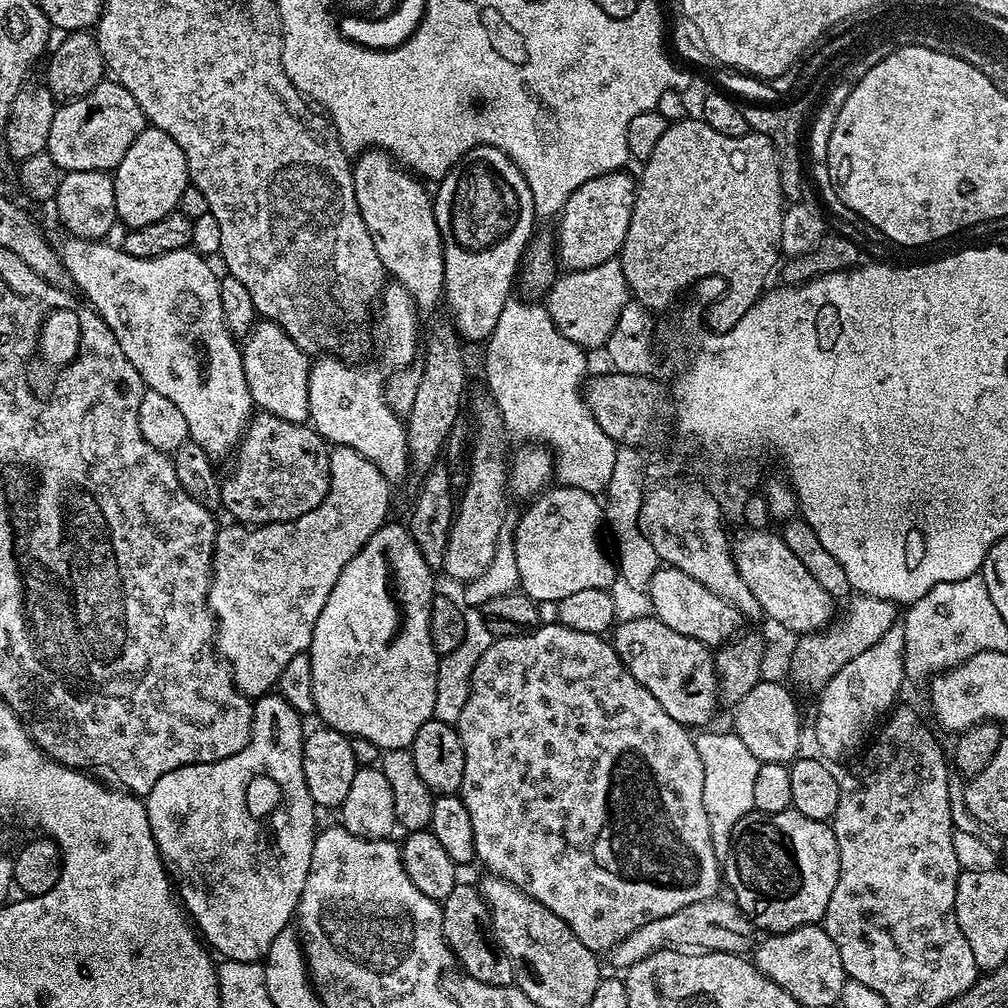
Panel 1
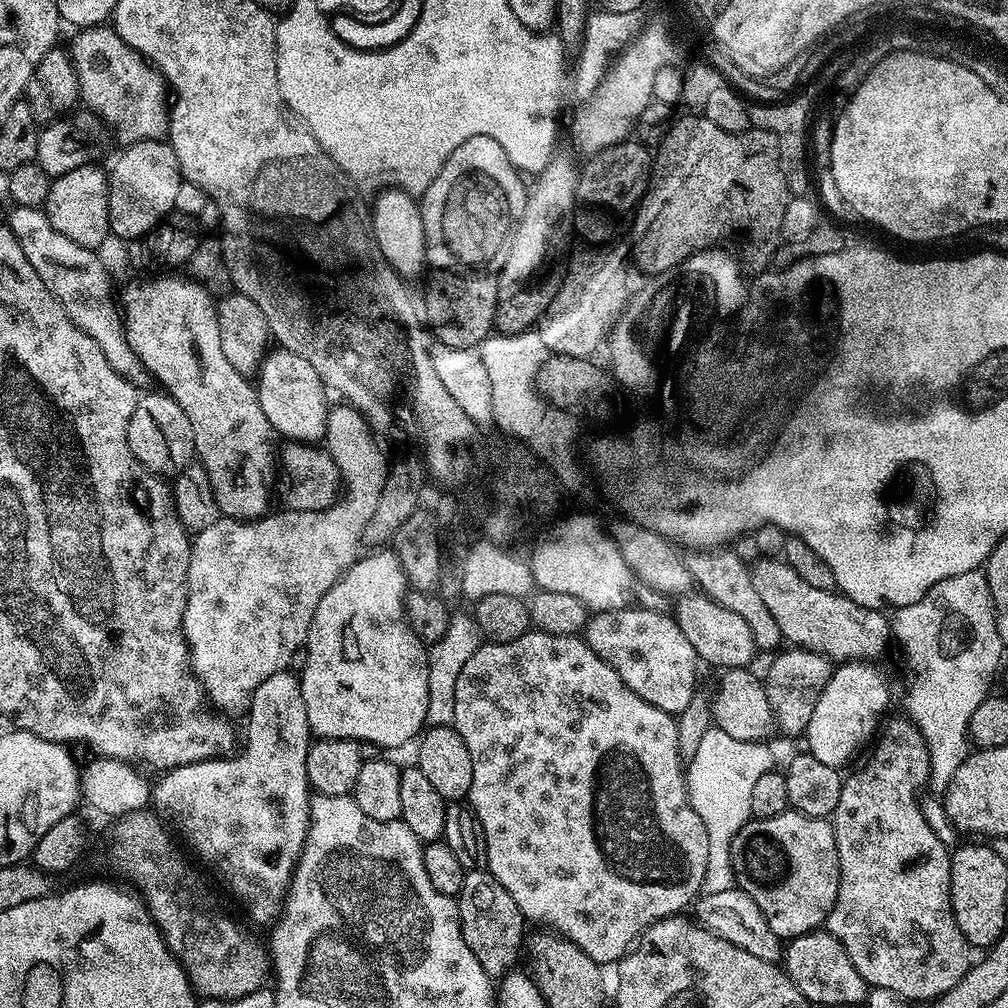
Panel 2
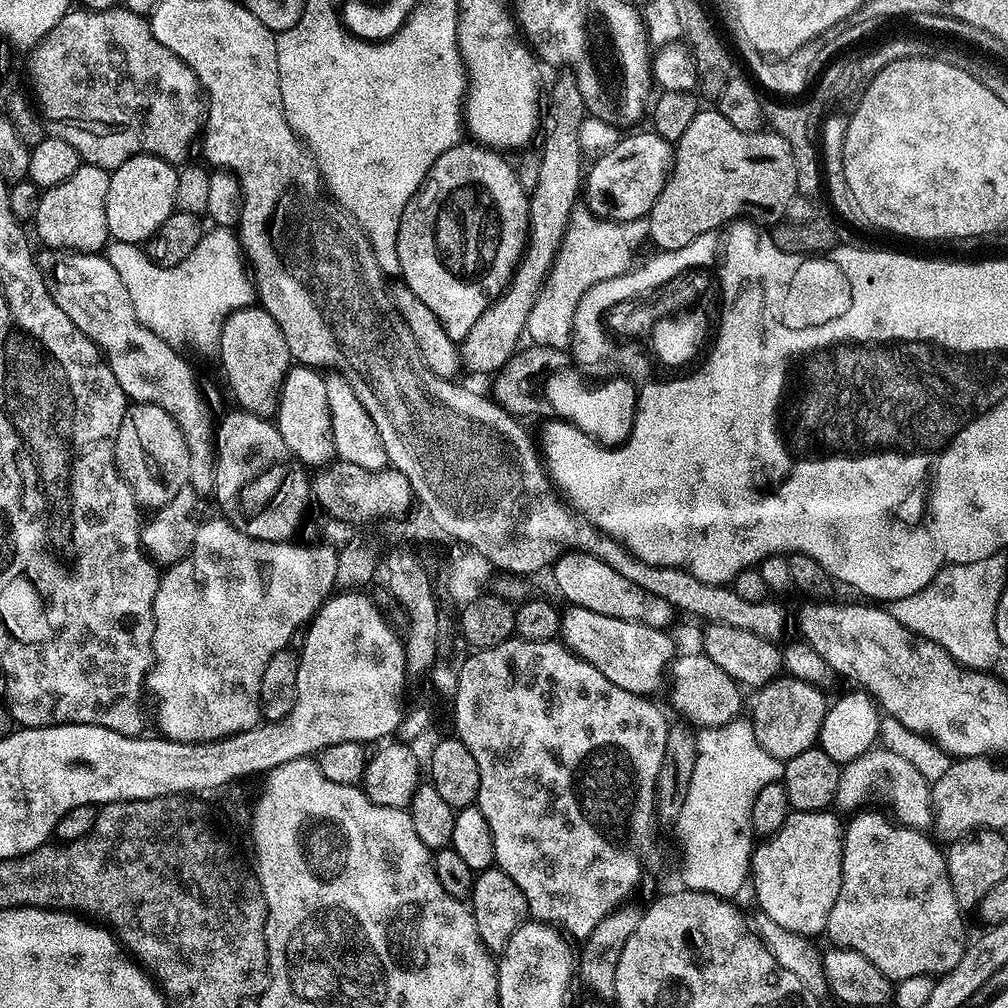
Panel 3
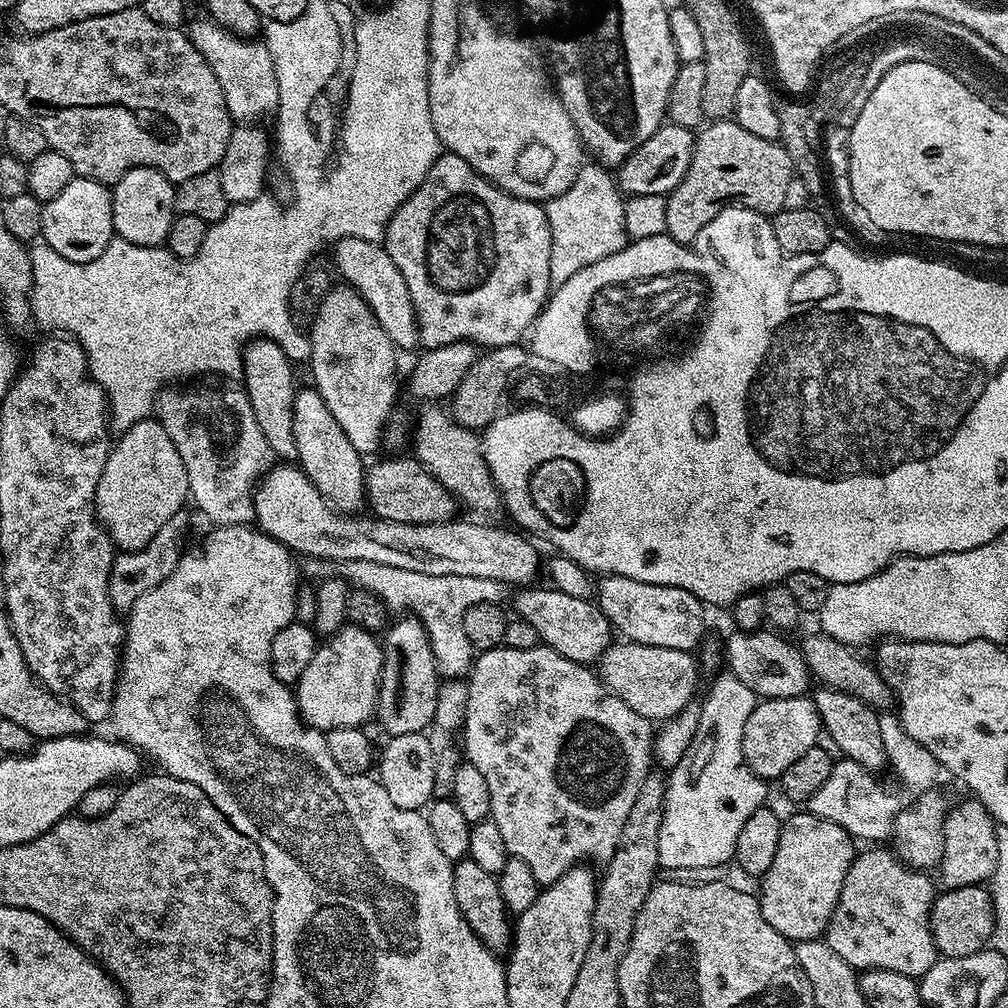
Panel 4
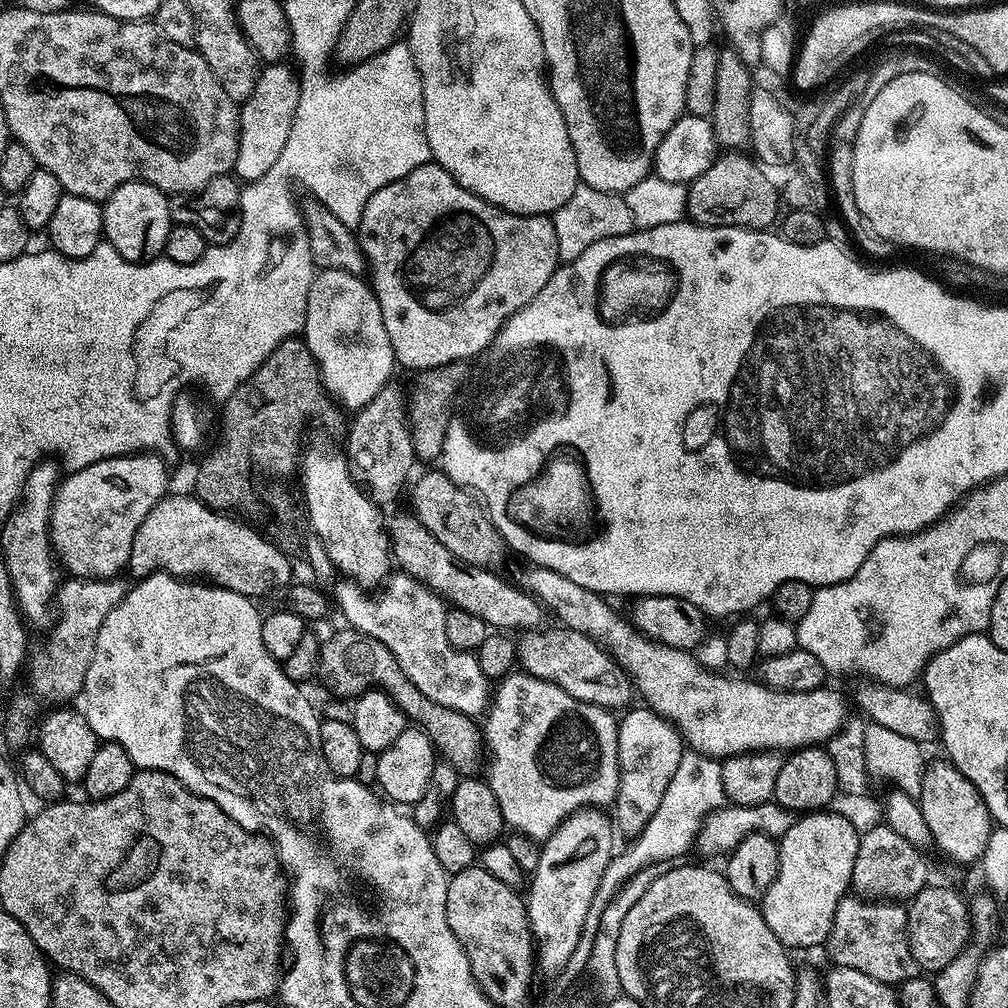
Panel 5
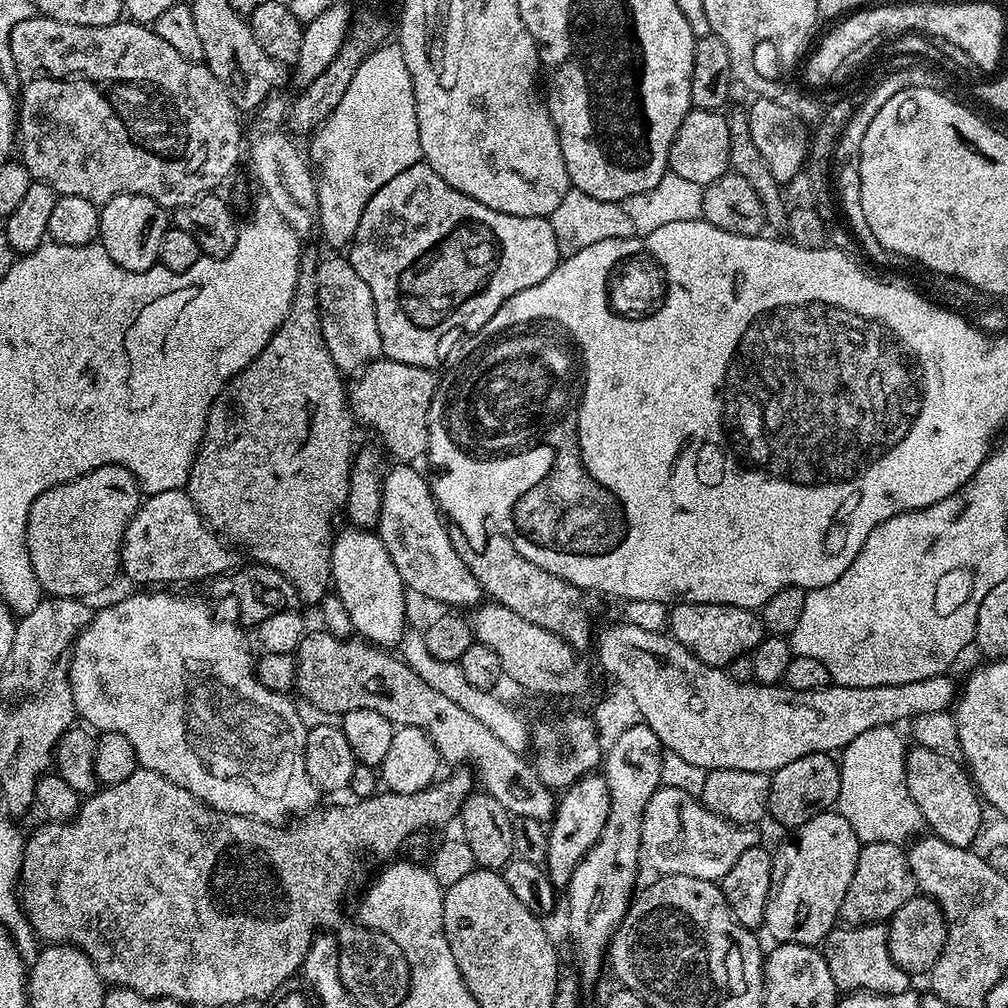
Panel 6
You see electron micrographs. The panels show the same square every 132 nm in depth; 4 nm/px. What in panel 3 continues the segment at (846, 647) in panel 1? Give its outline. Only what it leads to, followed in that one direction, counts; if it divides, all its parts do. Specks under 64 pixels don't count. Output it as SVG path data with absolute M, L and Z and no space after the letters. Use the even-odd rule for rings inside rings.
M777 678L771 684L764 685L755 693L756 701L752 704L752 729L766 754L785 761L802 754L802 750L813 747L820 739L820 728L823 726L824 716L830 707L829 701L824 701L825 693L815 684L807 684L801 680L791 678Z

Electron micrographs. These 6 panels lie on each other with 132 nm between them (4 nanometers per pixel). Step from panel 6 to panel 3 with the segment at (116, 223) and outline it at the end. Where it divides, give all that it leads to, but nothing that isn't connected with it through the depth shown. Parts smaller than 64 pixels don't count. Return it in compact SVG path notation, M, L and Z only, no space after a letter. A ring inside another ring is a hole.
M135 156L111 169L110 190L106 194L106 226L113 241L143 245L170 218L176 207L174 190L177 169L157 156Z

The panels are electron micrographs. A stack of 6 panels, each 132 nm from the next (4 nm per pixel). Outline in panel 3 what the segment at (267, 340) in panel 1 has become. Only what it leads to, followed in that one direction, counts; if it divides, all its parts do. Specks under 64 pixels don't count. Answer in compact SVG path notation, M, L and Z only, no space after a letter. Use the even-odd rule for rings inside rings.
M292 366L281 386L279 409L274 423L286 445L303 465L320 470L337 459L330 418L330 402L326 402L326 379L317 369Z

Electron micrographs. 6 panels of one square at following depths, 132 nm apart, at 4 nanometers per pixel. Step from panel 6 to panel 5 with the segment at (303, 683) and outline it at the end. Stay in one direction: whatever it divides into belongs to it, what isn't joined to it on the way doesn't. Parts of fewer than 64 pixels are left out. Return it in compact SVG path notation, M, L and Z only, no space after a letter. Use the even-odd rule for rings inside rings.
M355 630L343 631L334 633L329 640L325 639L320 649L322 676L332 683L336 691L333 693L340 698L355 698L375 688L387 692L396 705L403 709L409 721L423 728L443 759L445 756L460 774L475 773L472 771L476 763L482 760L482 732L477 721L446 706L438 706L438 702L430 702L430 698L426 698L422 690L418 690L418 686L406 678L394 654L390 654L390 650L386 650L378 638L370 638Z

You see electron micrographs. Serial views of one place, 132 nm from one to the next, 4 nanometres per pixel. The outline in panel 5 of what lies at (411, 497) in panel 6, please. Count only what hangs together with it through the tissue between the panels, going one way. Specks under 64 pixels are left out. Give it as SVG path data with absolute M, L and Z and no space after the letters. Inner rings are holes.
M407 518L396 529L391 529L390 540L392 555L395 563L409 576L423 581L430 588L435 588L450 604L451 607L461 608L470 614L482 618L489 629L507 630L512 634L523 634L539 629L546 617L546 609L540 601L535 600L529 592L503 580L500 576L488 572L487 567L475 564L463 564L458 557L450 554L426 526L422 526L414 518Z

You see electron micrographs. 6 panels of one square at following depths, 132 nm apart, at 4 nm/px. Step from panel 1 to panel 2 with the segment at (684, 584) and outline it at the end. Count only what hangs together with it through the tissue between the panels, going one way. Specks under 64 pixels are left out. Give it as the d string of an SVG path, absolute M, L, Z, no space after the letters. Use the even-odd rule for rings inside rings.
M685 594L675 601L674 615L682 634L686 634L690 646L694 646L697 657L719 670L729 668L748 668L751 660L758 656L754 642L754 634L750 634L750 626L734 610L726 610L718 602L714 602L705 594Z

